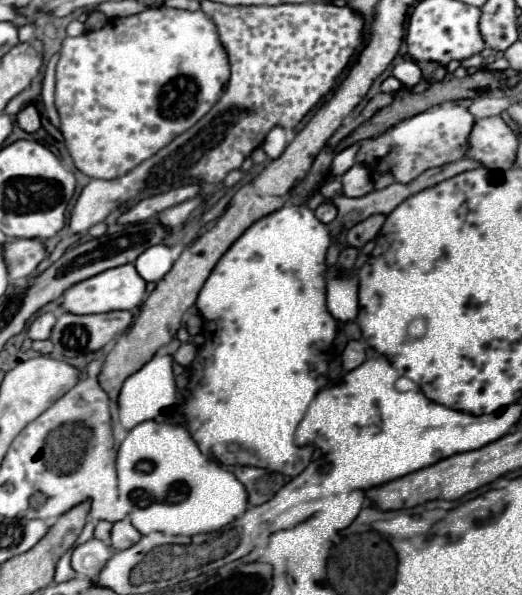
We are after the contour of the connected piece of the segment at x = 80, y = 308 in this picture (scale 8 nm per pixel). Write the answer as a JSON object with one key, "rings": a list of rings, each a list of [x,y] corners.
{"rings":[[[125,264],[119,268],[105,270],[89,280],[83,280],[71,286],[63,294],[63,308],[73,314],[99,314],[99,312],[113,312],[113,310],[133,310],[143,304],[147,298],[147,282],[139,276],[133,264]]]}

